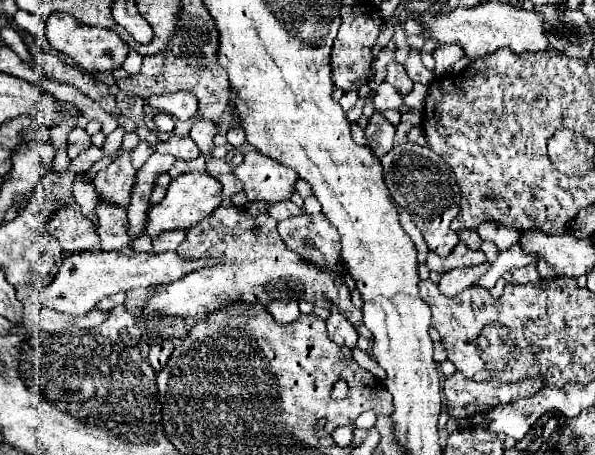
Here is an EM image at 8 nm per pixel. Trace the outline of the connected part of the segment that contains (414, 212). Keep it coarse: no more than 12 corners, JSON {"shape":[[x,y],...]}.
{"shape":[[394,144],[380,162],[394,202],[428,248],[460,240],[452,168],[430,148]]}

